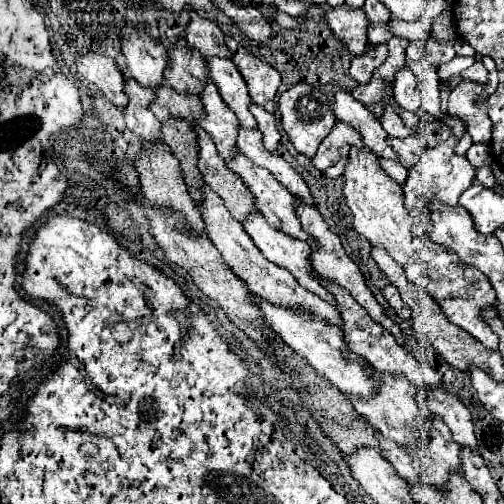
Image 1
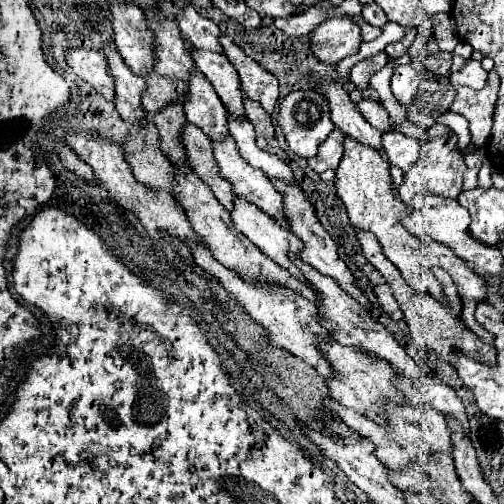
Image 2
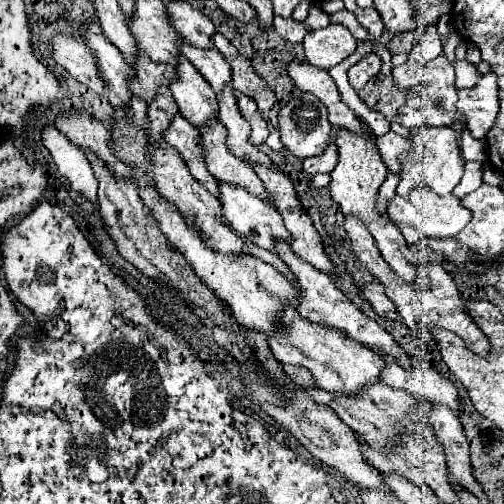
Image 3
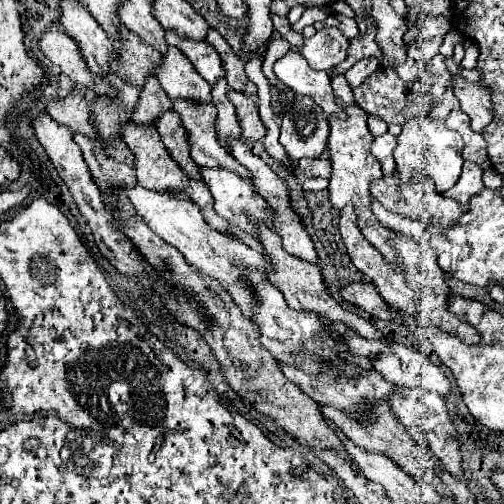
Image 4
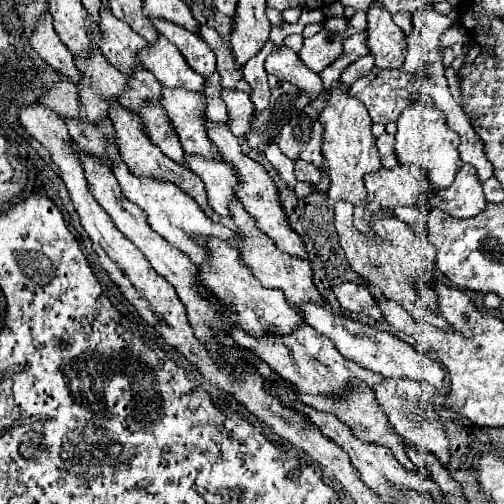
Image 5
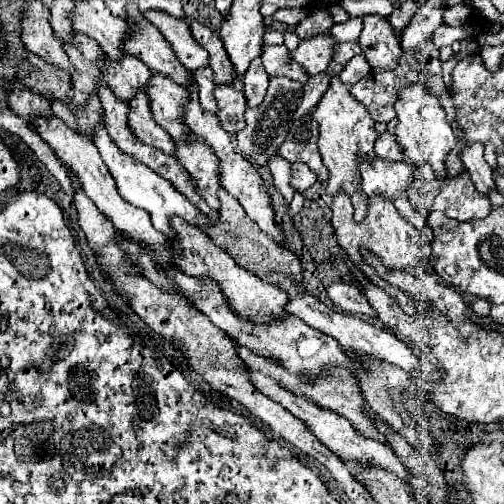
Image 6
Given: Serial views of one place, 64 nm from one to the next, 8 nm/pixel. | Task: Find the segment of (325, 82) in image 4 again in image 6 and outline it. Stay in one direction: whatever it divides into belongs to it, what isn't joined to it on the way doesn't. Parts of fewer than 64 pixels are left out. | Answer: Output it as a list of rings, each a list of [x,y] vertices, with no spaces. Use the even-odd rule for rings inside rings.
[[[262,44],[262,64],[268,72],[268,76],[288,76],[292,80],[298,82],[306,82],[308,76],[304,74],[304,70],[298,64],[292,64],[290,60],[290,52],[286,50],[286,46],[266,46]]]

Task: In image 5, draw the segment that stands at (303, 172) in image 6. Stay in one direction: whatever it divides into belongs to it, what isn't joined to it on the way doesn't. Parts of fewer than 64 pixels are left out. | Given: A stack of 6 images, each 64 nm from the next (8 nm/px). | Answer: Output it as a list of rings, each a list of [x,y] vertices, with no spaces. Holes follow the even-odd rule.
[[[298,160],[294,164],[294,168],[296,168],[296,180],[310,182],[310,184],[318,184],[322,180],[322,172],[316,166],[312,166],[312,164],[306,164],[306,162]]]

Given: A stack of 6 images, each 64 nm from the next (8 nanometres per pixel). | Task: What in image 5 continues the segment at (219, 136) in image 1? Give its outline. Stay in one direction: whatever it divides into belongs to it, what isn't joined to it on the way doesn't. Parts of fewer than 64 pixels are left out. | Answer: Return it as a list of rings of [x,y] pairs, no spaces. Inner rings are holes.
[[[160,34],[158,40],[138,52],[138,60],[168,88],[186,88],[194,92],[202,92],[204,88],[204,78],[198,72],[192,72],[184,56],[180,56],[180,50]]]

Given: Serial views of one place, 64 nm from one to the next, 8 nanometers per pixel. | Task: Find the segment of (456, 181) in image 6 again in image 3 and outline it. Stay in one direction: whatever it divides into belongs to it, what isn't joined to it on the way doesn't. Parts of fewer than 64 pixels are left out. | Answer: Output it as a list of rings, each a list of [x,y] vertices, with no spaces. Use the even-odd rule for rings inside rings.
[[[466,162],[462,182],[456,190],[462,190],[462,196],[466,196],[468,192],[474,192],[476,188],[480,188],[480,184],[482,184],[482,164],[480,162]]]

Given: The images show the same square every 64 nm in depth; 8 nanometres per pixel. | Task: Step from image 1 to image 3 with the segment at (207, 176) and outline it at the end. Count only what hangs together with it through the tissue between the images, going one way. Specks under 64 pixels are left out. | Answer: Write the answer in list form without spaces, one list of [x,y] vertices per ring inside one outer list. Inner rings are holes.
[[[176,114],[170,122],[170,126],[164,130],[164,140],[178,150],[178,154],[182,156],[182,160],[186,162],[190,174],[212,194],[218,192],[216,180],[212,178],[212,174],[208,172],[206,164],[204,164],[204,156],[202,146],[200,146],[200,132],[188,124],[188,120],[184,120],[184,116]]]

